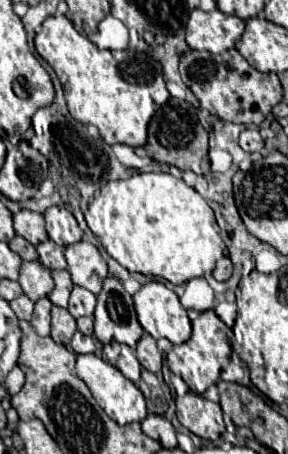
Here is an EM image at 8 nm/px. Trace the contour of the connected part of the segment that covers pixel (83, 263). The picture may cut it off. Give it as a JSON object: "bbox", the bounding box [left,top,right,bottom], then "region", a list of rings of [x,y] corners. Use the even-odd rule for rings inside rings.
{"bbox":[65,240,109,294],"region":[[[81,240],[65,248],[65,258],[73,284],[83,286],[93,294],[99,294],[103,288],[103,280],[109,274],[99,250],[91,242]]]}

